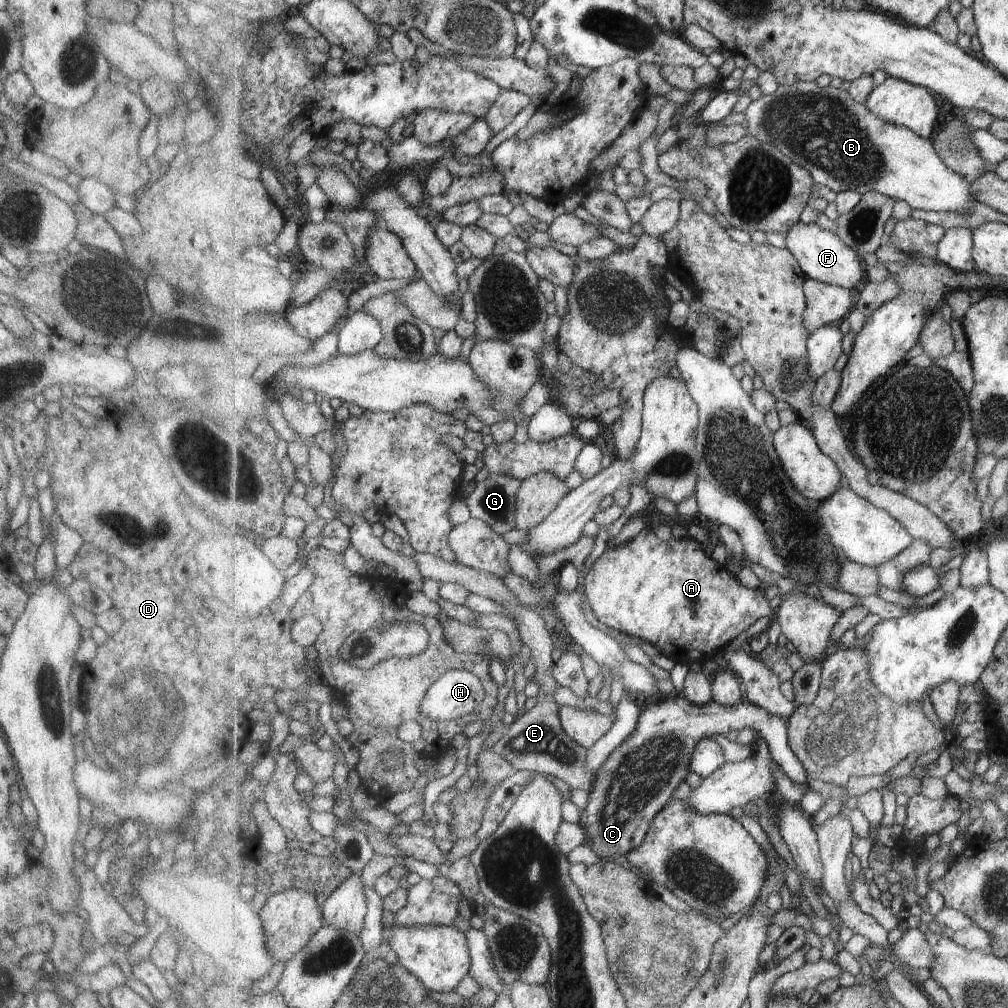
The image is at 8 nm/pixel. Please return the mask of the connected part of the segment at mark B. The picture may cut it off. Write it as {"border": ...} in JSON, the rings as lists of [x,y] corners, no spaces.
{"border":[[[803,81],[790,86],[781,85],[774,94],[762,95],[758,100],[753,101],[747,107],[745,116],[747,116],[747,122],[749,122],[747,128],[750,131],[750,135],[759,138],[761,142],[768,142],[772,143],[773,146],[777,146],[777,148],[779,148],[785,156],[789,156],[795,164],[809,170],[818,186],[826,186],[836,194],[845,191],[858,191],[863,196],[867,192],[874,191],[884,196],[895,198],[897,201],[905,201],[914,210],[937,212],[967,212],[967,210],[971,210],[971,208],[975,206],[975,202],[977,202],[977,198],[975,198],[975,194],[973,194],[971,182],[969,182],[963,174],[957,174],[957,172],[951,170],[949,166],[946,166],[946,163],[943,162],[939,156],[938,150],[935,150],[932,140],[918,136],[913,130],[885,122],[883,118],[879,118],[877,114],[873,114],[865,103],[856,102],[851,97],[851,94],[848,94],[845,90],[831,87],[821,88],[821,86],[817,86],[817,82],[814,81]]]}

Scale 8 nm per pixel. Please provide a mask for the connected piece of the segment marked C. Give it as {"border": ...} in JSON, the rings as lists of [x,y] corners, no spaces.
{"border":[[[684,695],[662,702],[646,701],[643,714],[634,734],[615,750],[597,771],[595,786],[588,796],[588,805],[580,813],[589,845],[602,860],[625,860],[626,855],[645,842],[651,822],[674,799],[675,790],[692,772],[689,768],[693,752],[703,738],[726,735],[750,728],[756,736],[763,736],[770,747],[771,758],[797,784],[808,784],[808,773],[791,749],[788,738],[788,719],[769,714],[761,706],[748,700],[737,706],[723,706],[717,702],[697,705]]]}

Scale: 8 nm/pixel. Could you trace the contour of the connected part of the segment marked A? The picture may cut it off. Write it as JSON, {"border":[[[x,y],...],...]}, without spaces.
{"border":[[[651,525],[639,536],[623,546],[607,550],[589,569],[583,586],[583,592],[590,608],[598,621],[629,637],[634,636],[640,642],[649,642],[659,648],[665,657],[677,663],[704,664],[713,659],[729,643],[755,624],[759,618],[773,620],[776,607],[764,598],[763,586],[757,589],[745,588],[726,564],[715,562],[705,554],[705,548],[697,540],[686,536],[682,539],[671,537],[663,542],[657,538]]]}

